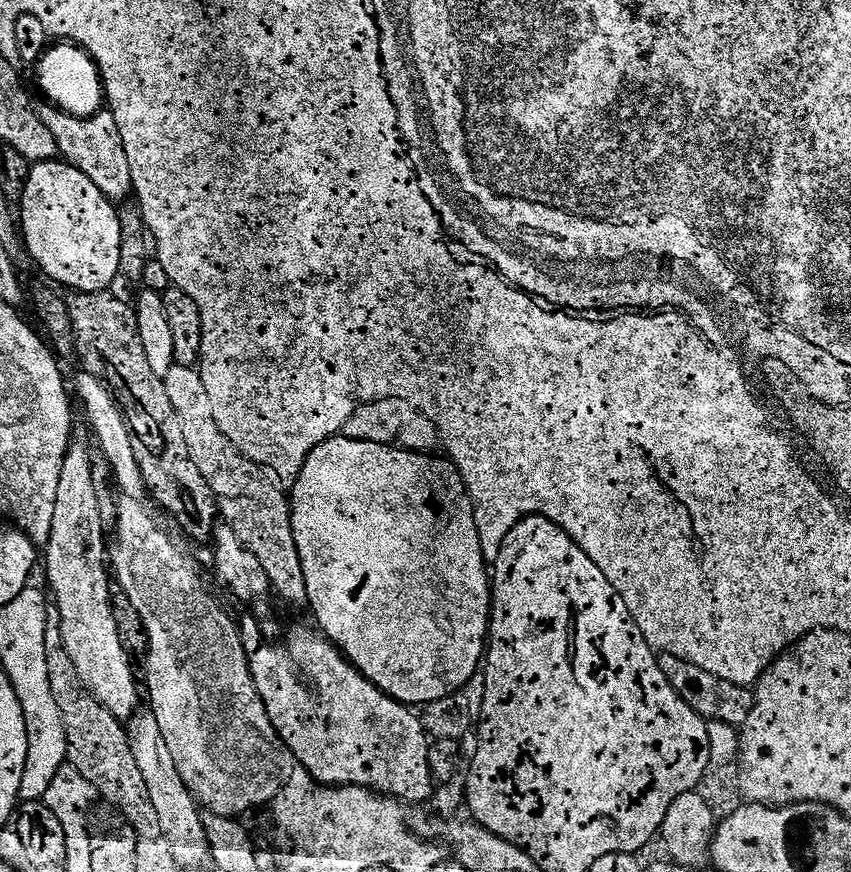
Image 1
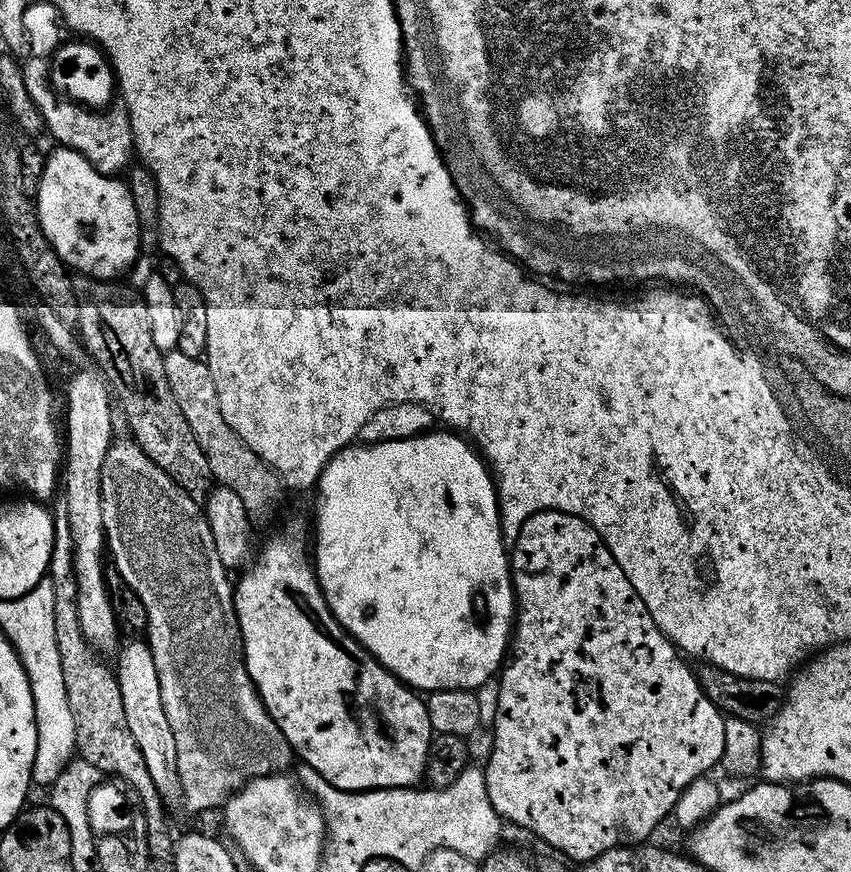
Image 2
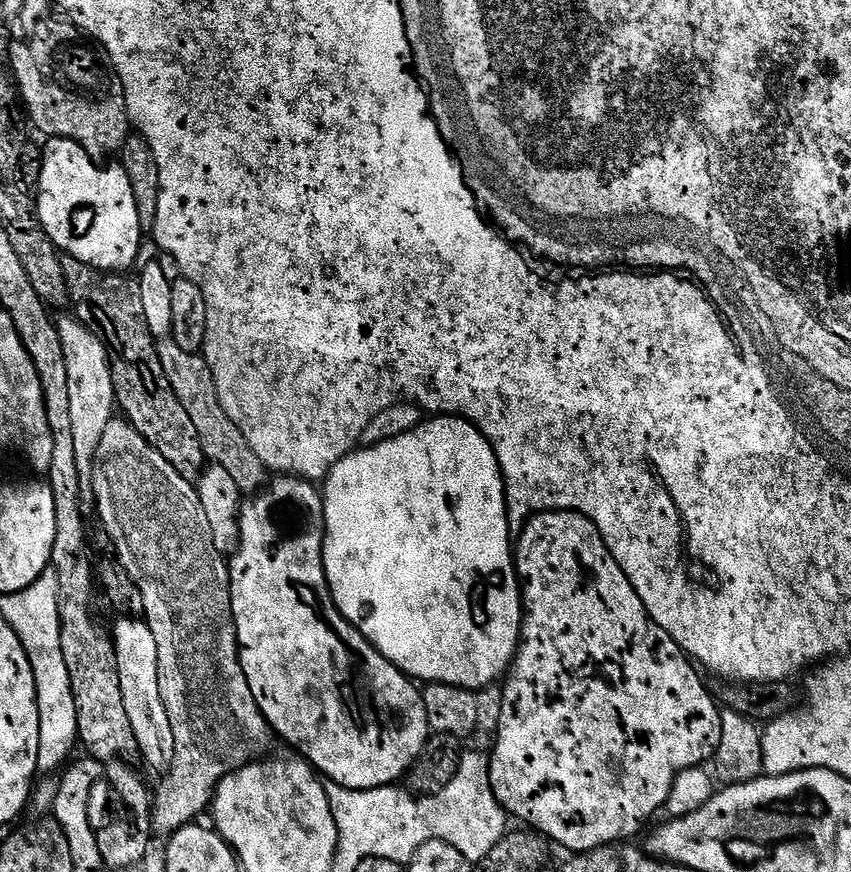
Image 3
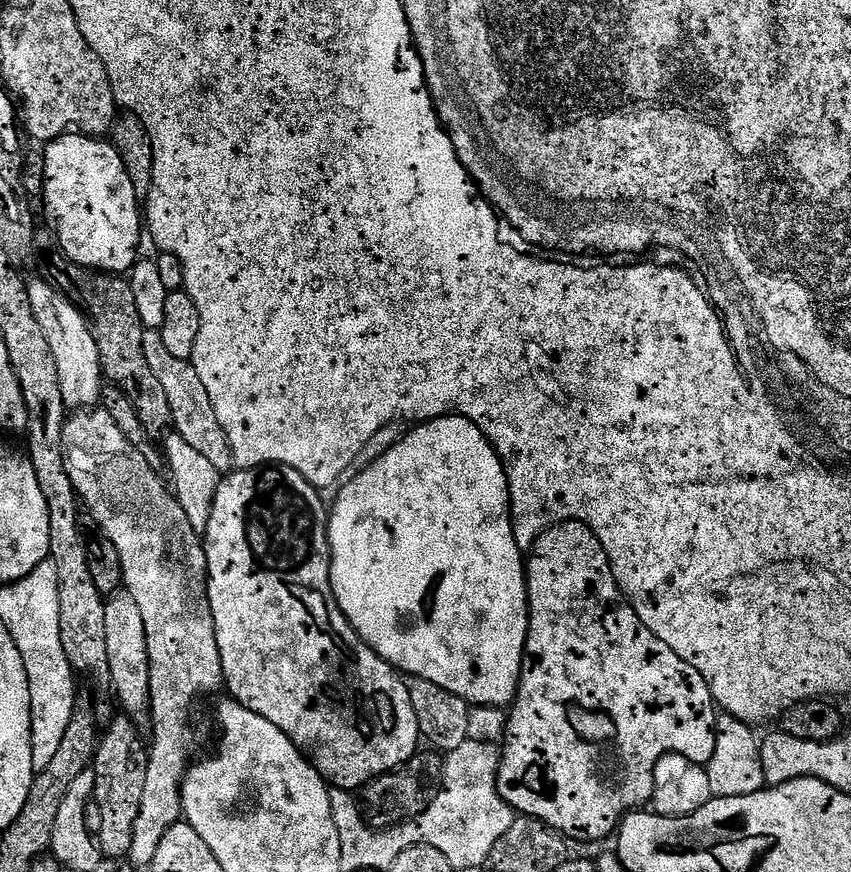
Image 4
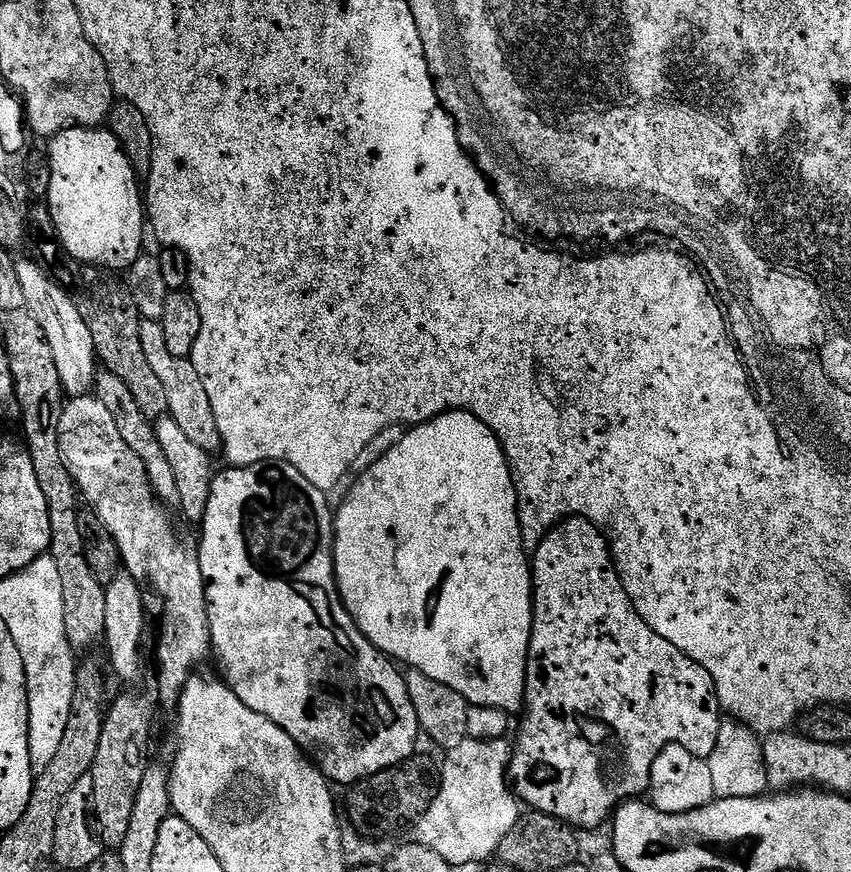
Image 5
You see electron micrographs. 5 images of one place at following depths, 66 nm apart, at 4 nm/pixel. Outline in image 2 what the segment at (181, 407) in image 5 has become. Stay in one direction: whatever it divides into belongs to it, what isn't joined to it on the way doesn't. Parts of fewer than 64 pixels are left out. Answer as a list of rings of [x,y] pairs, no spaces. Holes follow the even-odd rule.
[[[173,350],[165,355],[164,365],[166,366],[166,378],[170,382],[174,398],[182,406],[198,446],[206,454],[208,464],[212,468],[212,476],[219,481],[224,476],[224,470],[230,470],[232,440],[237,440],[238,434],[234,434],[234,430],[230,430],[226,418],[222,418],[219,407],[212,405],[214,389],[212,386],[212,375],[207,363],[203,359],[188,360],[186,354]]]

